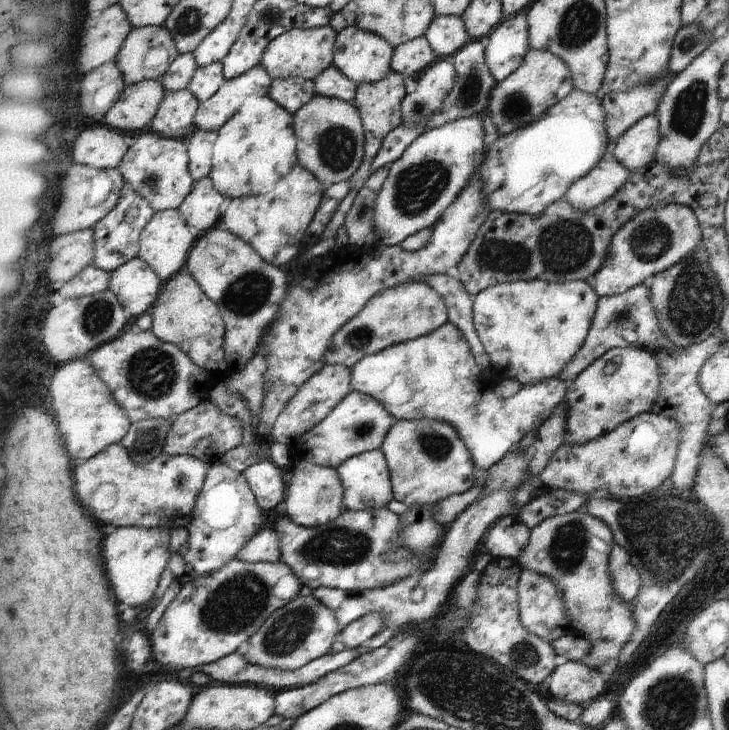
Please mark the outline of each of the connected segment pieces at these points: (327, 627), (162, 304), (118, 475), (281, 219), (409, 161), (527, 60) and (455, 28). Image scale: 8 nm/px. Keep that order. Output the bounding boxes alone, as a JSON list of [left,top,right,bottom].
[[244,594,342,671],[150,269,230,376],[73,443,211,527],[217,164,325,269],[373,114,487,247],[485,48,572,136],[425,15,470,58]]

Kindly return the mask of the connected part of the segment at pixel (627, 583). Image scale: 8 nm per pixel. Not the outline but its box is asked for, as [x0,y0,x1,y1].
[609,545,641,602]

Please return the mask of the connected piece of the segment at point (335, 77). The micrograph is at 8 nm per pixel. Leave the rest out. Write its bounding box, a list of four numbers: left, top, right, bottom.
[314,64,357,103]

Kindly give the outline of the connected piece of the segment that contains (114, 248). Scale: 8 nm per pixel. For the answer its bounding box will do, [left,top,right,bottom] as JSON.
[92,182,155,272]

